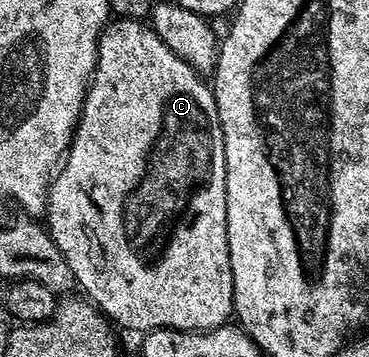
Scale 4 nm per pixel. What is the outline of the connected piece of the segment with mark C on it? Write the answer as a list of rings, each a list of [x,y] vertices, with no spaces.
[[[122,18],[108,23],[107,27],[103,30],[102,36],[99,38],[99,57],[95,63],[95,75],[91,77],[87,97],[83,99],[83,112],[79,115],[79,122],[75,126],[75,135],[71,137],[71,147],[67,149],[65,159],[62,161],[58,171],[54,173],[51,181],[51,186],[47,194],[47,210],[45,213],[45,227],[51,234],[51,240],[57,246],[57,250],[61,250],[61,254],[71,271],[74,283],[76,285],[80,284],[83,287],[82,295],[90,300],[111,321],[112,325],[118,326],[120,329],[122,329],[121,327],[136,328],[139,334],[146,334],[157,328],[210,330],[226,325],[228,323],[227,315],[229,317],[232,315],[235,302],[235,287],[233,286],[233,278],[231,277],[231,259],[229,258],[229,242],[227,241],[227,167],[225,166],[225,146],[223,145],[223,131],[221,130],[221,122],[219,121],[219,111],[215,105],[215,94],[212,85],[208,81],[206,84],[203,80],[206,79],[200,73],[196,72],[195,69],[190,68],[177,54],[173,54],[173,50],[169,50],[169,46],[165,46],[165,42],[161,37],[148,27],[146,23]]]

